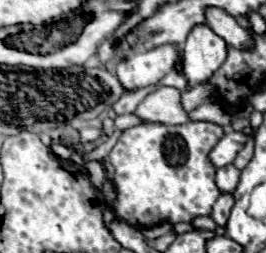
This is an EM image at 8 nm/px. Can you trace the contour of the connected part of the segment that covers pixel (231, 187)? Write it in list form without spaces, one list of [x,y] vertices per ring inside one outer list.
[[[229,165],[229,167],[221,167],[221,169],[217,169],[217,187],[219,187],[219,191],[221,193],[233,193],[235,191],[235,187],[237,187],[237,183],[239,183],[239,169],[235,169],[233,165]]]

